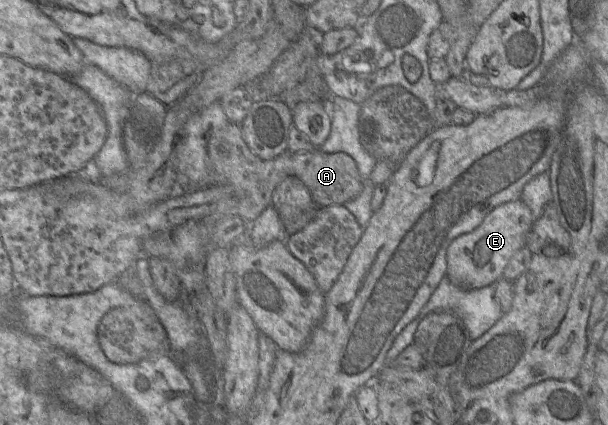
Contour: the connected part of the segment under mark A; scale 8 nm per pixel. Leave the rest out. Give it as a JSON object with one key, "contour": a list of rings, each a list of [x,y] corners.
{"contour":[[[233,122],[210,136],[207,143],[207,174],[208,186],[233,186],[238,190],[238,195],[232,199],[222,199],[209,215],[200,219],[203,223],[214,223],[224,216],[239,216],[254,221],[271,205],[277,185],[289,176],[295,176],[305,184],[316,207],[343,205],[356,198],[364,188],[364,179],[348,154],[325,153],[319,149],[307,152],[287,150],[274,159],[264,160],[249,149],[240,125]]]}

